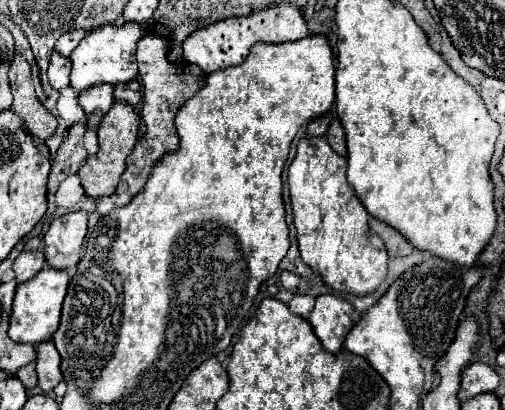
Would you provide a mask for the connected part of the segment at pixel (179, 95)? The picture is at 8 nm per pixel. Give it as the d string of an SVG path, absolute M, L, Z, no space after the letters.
M147 34L137 44L137 62L139 62L139 78L143 82L143 100L141 100L141 118L145 122L145 134L135 144L133 152L127 156L127 168L121 176L121 182L113 196L97 198L97 212L109 214L113 208L129 204L129 200L145 186L147 176L155 162L161 160L163 154L173 152L179 146L179 136L175 130L175 114L181 104L193 98L205 84L205 72L189 62L175 62L171 64L165 60L165 40L155 34Z

